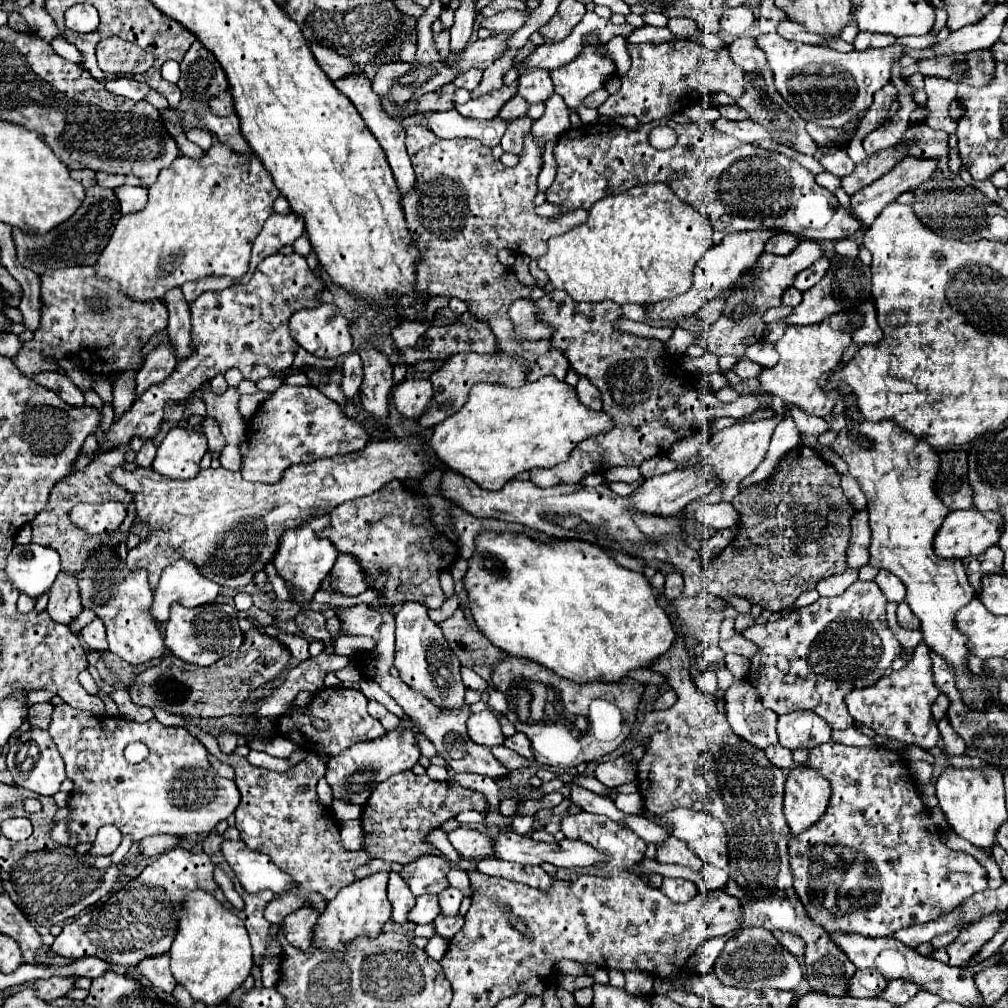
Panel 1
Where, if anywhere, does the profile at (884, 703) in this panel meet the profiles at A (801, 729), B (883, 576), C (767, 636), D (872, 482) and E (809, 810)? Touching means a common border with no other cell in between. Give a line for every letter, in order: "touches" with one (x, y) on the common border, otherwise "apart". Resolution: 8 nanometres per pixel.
A: apart
B: apart
C: touches (852, 690)
D: touches (926, 644)
E: apart

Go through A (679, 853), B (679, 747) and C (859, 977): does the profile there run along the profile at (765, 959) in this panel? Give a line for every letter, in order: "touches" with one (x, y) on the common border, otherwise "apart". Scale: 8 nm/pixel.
A: apart
B: touches (758, 926)
C: apart

